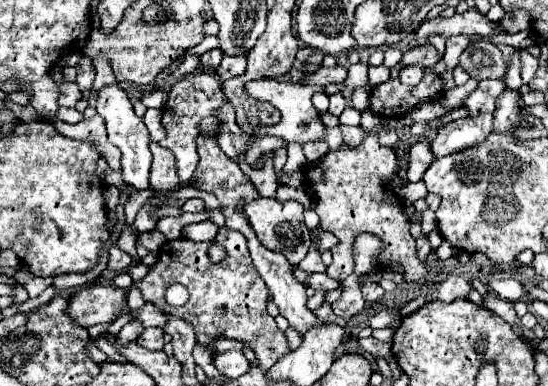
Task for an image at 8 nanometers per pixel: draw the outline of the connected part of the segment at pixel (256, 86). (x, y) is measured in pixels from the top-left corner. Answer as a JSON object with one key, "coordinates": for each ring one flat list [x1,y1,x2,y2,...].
{"coordinates":[[257,79,257,81,247,81,245,83,245,91,259,99,259,101,269,101,273,107,277,107,281,111,281,121,272,126,258,126,255,128,257,137,266,135,281,137,285,141,297,141,297,143,307,143,313,139,321,139,323,137,323,123,319,119,317,109,311,103,311,95,315,91,323,91,323,87,305,87,305,85,297,85,291,81,277,81,277,79]]}

